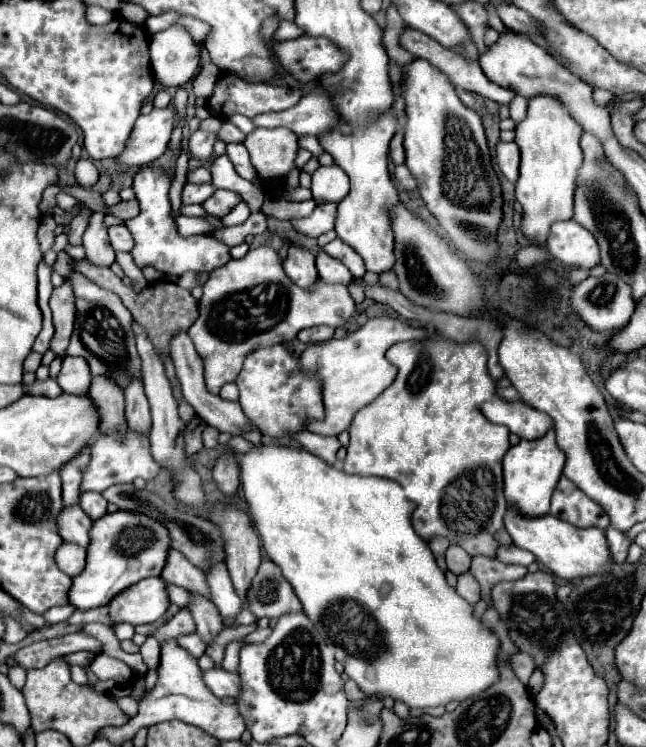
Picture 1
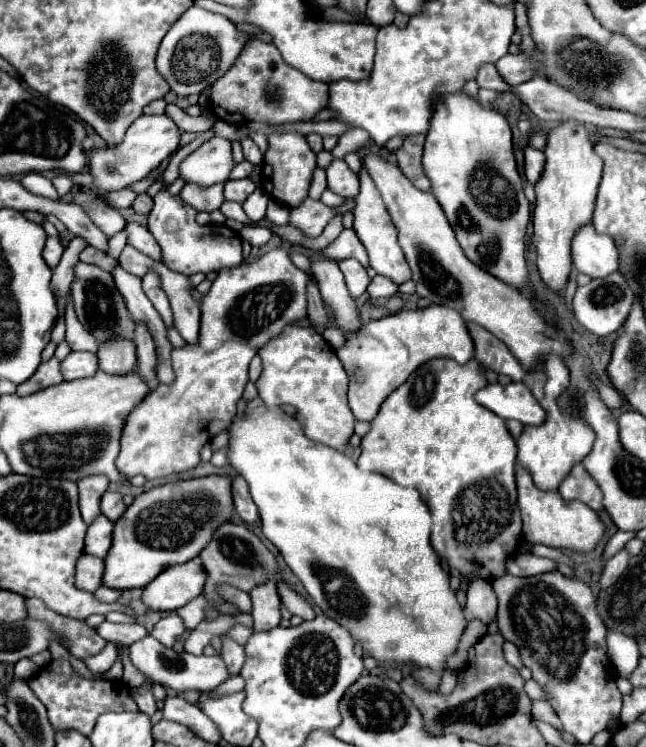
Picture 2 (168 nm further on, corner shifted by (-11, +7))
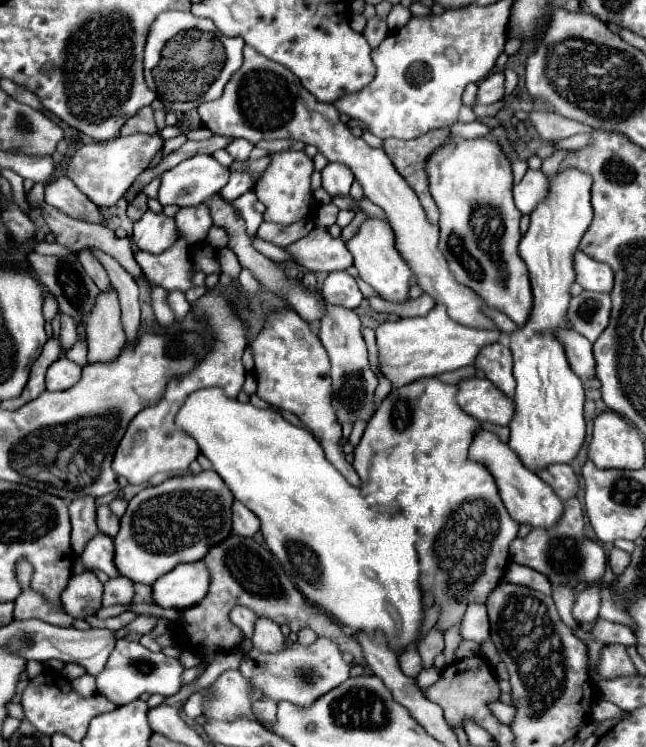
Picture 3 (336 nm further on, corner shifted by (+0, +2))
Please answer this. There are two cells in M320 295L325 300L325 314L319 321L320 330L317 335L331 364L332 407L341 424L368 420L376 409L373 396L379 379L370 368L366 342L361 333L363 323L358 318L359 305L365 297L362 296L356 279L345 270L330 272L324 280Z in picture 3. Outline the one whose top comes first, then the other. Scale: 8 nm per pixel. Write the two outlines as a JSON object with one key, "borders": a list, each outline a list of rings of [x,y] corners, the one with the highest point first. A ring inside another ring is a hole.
{"borders":[[[[345,270],[330,272],[324,280],[320,295],[325,302],[351,310],[360,310],[359,305],[365,298],[358,288],[356,279]]],[[[325,302],[325,314],[319,321],[320,330],[317,333],[331,364],[332,407],[341,424],[356,423],[361,419],[368,420],[376,409],[373,396],[379,379],[372,372],[368,362],[368,350],[361,333],[363,323],[360,323],[358,313],[360,313],[358,310]]]]}

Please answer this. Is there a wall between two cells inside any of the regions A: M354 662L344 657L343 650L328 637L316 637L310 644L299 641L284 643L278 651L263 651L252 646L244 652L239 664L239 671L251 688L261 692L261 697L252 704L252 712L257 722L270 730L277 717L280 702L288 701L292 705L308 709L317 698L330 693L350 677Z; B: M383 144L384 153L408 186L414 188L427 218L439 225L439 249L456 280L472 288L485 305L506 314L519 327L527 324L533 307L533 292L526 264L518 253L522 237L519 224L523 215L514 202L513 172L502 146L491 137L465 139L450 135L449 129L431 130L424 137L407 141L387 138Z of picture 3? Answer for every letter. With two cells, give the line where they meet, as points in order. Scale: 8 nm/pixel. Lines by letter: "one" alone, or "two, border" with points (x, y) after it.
A: one
B: two, border (450, 135), (427, 156), (424, 163), (428, 191), (438, 211), (437, 222)

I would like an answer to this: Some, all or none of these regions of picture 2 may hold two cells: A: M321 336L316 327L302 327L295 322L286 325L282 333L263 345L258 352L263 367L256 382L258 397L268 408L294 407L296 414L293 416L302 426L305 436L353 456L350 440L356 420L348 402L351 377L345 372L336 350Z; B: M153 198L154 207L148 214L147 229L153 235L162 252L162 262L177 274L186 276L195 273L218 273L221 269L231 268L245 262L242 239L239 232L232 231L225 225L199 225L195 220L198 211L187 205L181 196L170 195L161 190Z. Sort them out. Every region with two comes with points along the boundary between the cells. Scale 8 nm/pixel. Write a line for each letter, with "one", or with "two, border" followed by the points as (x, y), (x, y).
A: one
B: one

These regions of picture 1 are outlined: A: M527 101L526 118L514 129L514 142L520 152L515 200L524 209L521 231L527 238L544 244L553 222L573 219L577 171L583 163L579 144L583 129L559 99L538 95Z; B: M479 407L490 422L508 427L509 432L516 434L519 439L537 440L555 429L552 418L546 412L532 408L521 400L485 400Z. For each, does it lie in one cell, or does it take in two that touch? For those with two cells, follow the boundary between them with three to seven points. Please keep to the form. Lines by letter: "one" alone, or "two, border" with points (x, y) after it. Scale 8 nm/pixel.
A: one
B: one

